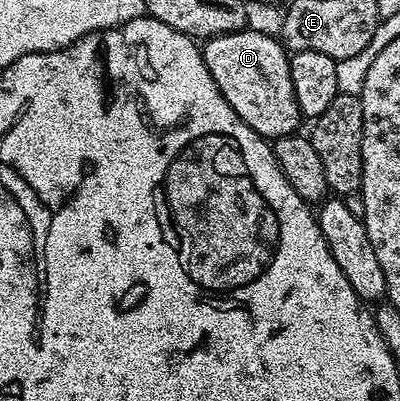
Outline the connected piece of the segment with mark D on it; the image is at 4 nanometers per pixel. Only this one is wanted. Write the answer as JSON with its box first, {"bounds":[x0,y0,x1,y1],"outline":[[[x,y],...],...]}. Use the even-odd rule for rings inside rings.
{"bounds":[201,27,304,139],"outline":[[[247,27],[234,33],[221,33],[201,46],[204,63],[212,79],[216,79],[216,87],[220,87],[224,99],[228,99],[232,111],[267,139],[299,132],[298,124],[304,121],[296,103],[296,91],[292,91],[290,58],[283,42],[274,37]]]}

